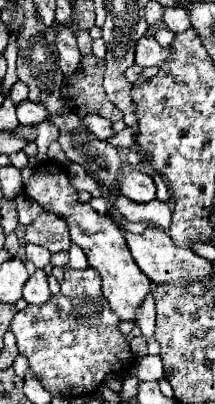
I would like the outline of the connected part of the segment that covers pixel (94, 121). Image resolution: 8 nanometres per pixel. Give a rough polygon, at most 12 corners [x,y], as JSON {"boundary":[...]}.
{"boundary":[[100,115],[80,117],[98,139],[112,137],[112,123]]}

